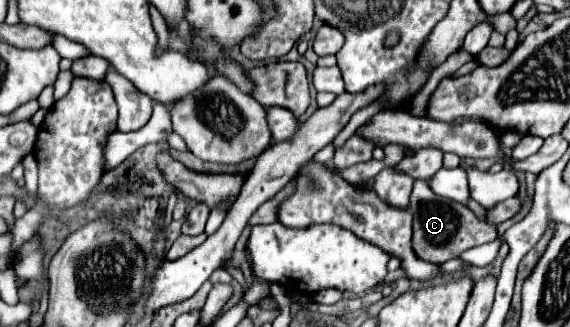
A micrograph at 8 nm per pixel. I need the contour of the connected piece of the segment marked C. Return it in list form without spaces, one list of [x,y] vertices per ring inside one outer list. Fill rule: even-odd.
[[[415,181],[409,209],[413,213],[413,249],[421,259],[425,259],[429,263],[441,265],[449,259],[459,257],[463,251],[467,251],[471,247],[497,239],[495,225],[479,221],[469,207],[465,207],[457,201],[441,199],[439,195],[435,195],[429,189],[427,181]]]

